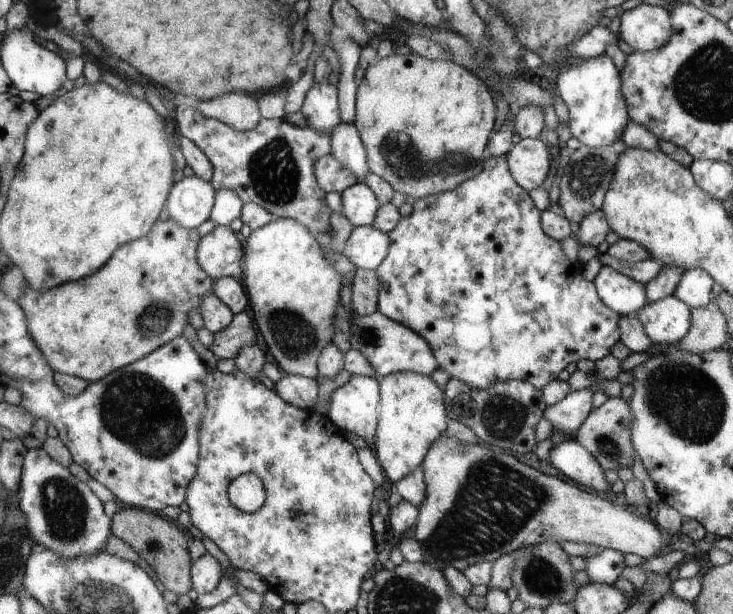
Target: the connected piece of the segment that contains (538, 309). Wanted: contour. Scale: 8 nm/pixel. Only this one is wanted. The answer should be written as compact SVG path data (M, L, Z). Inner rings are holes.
M506 155L489 157L474 178L465 180L454 190L417 199L413 204L412 213L408 217L402 217L396 228L388 233L391 242L388 254L375 268L379 278L379 311L425 337L436 354L438 364L450 373L451 378L459 378L474 388L483 389L493 386L498 381L520 379L531 382L541 390L556 379L570 362L577 363L584 358L596 363L610 355L611 348L621 340L622 314L611 309L598 296L596 285L582 276L582 263L576 261L572 264L564 256L560 242L556 242L544 228L540 228L540 209L532 204L528 196L530 193L514 180Z

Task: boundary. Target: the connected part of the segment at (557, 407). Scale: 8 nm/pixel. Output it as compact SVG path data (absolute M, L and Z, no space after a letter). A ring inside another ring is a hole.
M590 387L570 391L560 402L547 405L543 417L553 424L553 430L565 435L574 436L586 417L592 411L592 396Z

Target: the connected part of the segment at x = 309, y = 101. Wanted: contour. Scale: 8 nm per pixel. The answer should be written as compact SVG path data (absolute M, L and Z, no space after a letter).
M320 81L313 83L311 89L308 90L301 106L302 114L308 120L308 126L315 129L327 130L332 132L337 124L343 122L339 109L339 96L337 85L331 84L329 81Z

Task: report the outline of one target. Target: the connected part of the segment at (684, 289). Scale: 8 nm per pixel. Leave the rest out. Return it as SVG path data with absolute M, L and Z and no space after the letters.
M686 269L673 295L685 301L692 309L705 307L715 299L712 290L714 281L710 273L702 269Z

